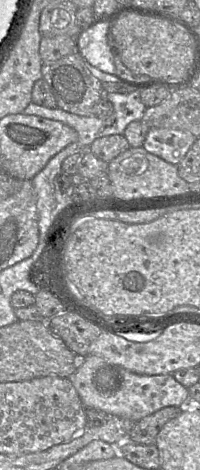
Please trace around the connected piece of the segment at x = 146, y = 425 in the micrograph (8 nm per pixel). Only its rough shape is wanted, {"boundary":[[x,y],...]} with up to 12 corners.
{"boundary":[[166,406],[135,421],[127,440],[155,444],[160,429],[177,417],[177,406]]}

